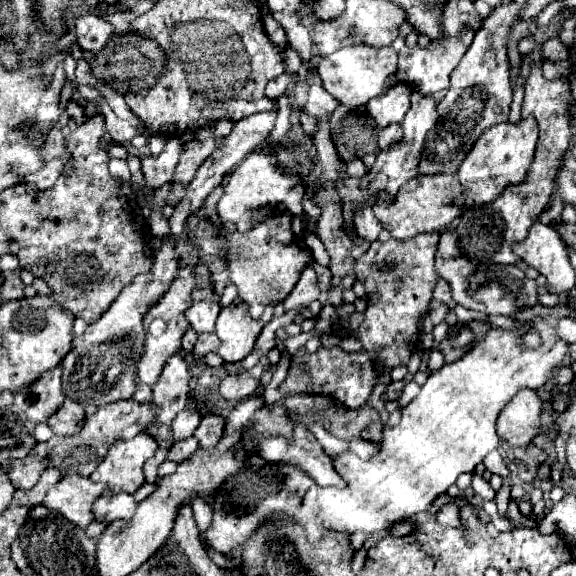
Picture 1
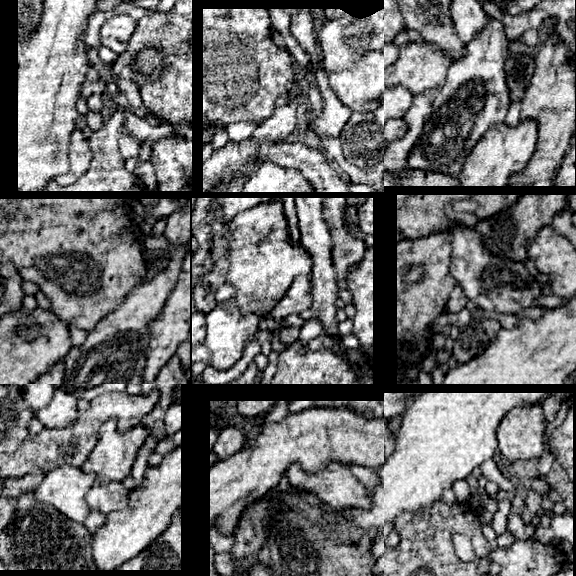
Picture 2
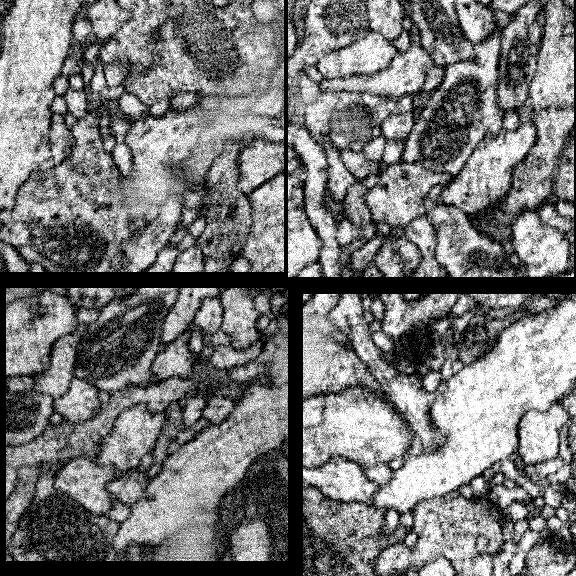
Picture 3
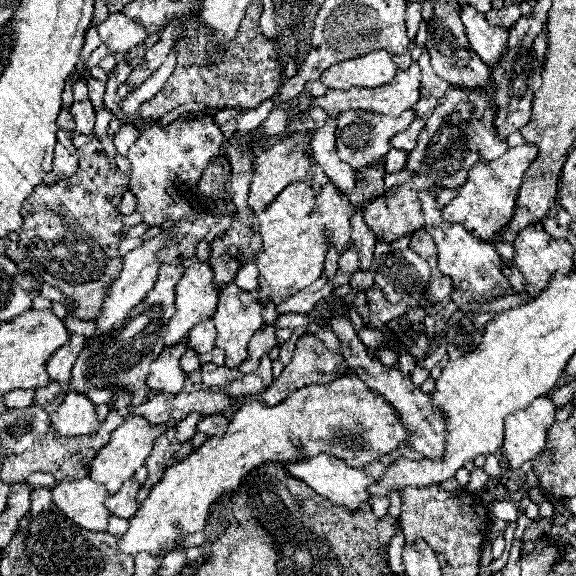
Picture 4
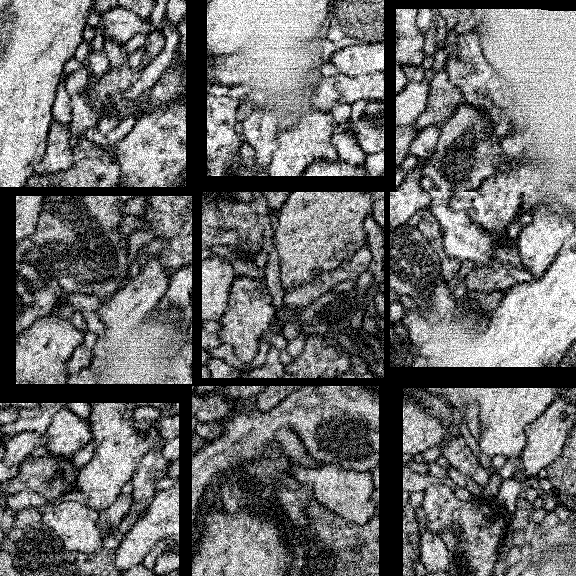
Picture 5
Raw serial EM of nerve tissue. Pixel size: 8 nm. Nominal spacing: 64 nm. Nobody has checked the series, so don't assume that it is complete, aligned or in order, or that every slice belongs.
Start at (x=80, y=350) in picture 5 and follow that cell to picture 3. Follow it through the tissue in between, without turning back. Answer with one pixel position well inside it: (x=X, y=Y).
(x=56, y=382)

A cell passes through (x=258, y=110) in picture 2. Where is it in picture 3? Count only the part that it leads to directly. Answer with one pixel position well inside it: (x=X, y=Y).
(x=224, y=52)

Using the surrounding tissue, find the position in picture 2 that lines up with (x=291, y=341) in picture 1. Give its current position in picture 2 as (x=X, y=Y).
(x=280, y=347)

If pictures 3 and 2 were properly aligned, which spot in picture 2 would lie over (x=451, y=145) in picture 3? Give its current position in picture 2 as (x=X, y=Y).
(x=453, y=150)

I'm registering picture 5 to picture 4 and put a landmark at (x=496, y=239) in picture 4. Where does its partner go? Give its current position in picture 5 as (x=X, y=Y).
(x=501, y=221)

